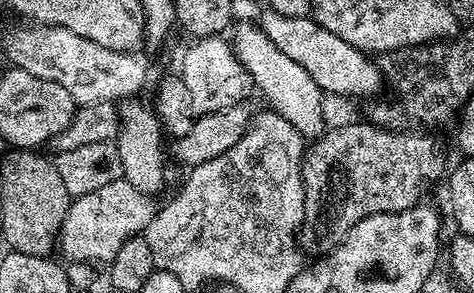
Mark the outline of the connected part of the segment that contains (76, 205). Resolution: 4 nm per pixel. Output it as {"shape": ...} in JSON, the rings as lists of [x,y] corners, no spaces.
{"shape":[[[119,180],[96,188],[96,192],[77,195],[64,216],[60,235],[60,254],[71,263],[109,264],[120,252],[120,244],[137,238],[154,219],[156,206],[150,203],[151,195],[140,191],[131,182]]]}

